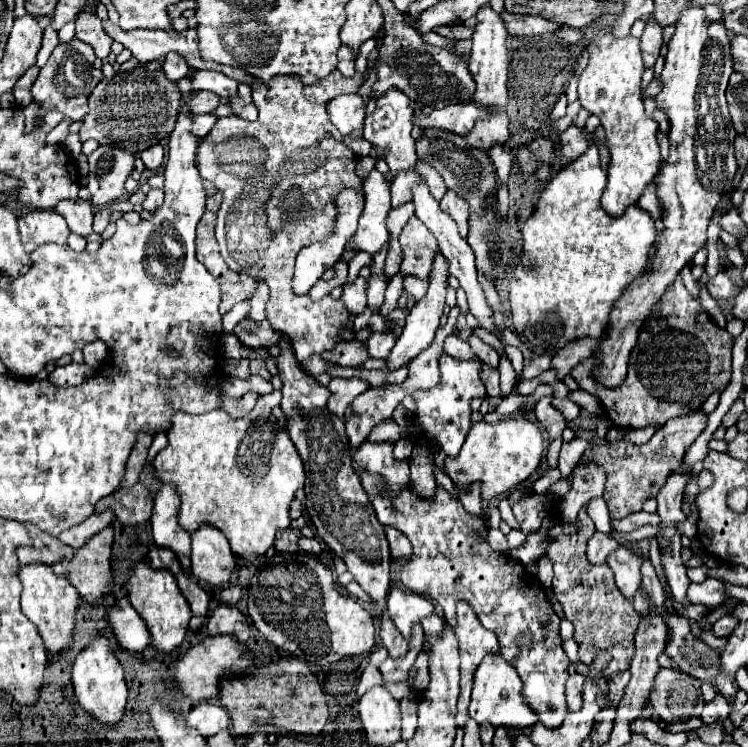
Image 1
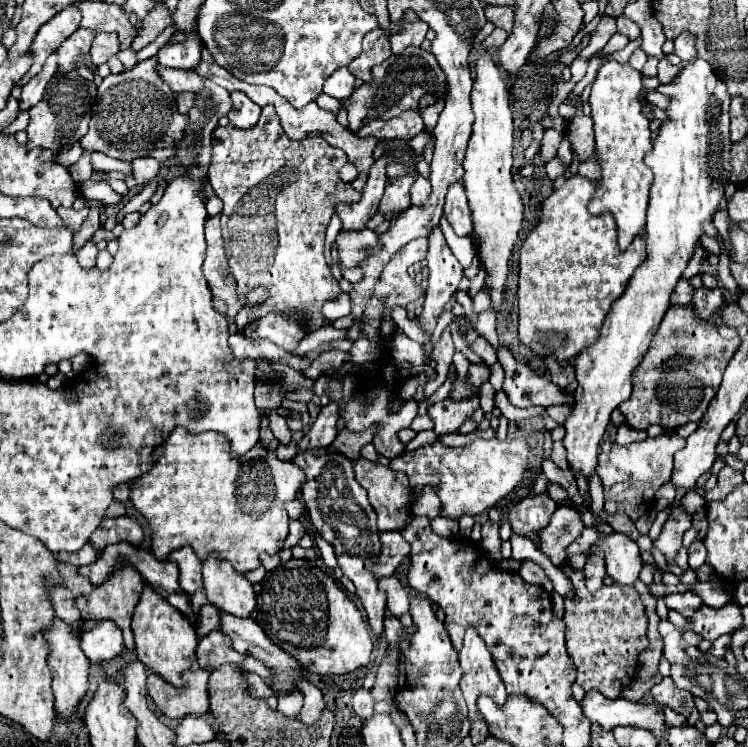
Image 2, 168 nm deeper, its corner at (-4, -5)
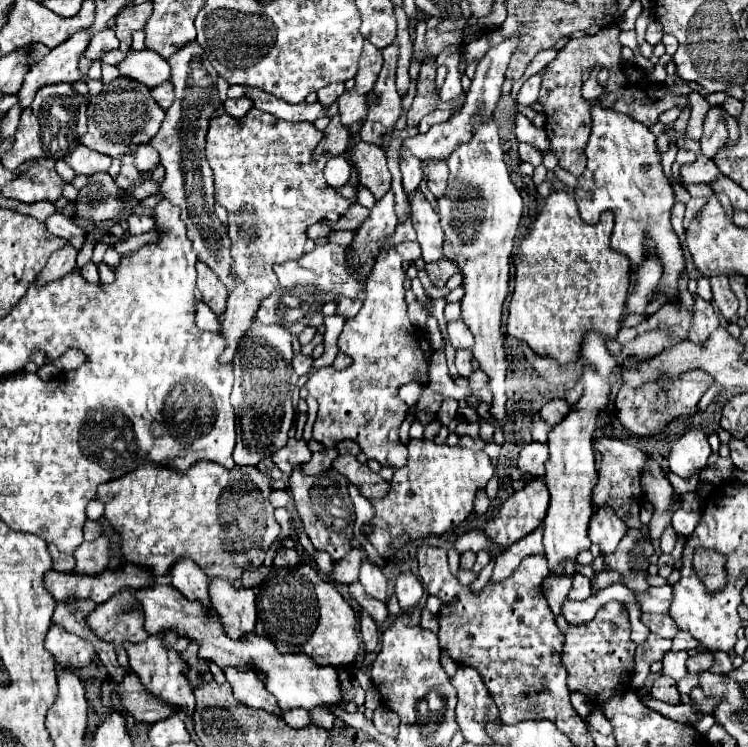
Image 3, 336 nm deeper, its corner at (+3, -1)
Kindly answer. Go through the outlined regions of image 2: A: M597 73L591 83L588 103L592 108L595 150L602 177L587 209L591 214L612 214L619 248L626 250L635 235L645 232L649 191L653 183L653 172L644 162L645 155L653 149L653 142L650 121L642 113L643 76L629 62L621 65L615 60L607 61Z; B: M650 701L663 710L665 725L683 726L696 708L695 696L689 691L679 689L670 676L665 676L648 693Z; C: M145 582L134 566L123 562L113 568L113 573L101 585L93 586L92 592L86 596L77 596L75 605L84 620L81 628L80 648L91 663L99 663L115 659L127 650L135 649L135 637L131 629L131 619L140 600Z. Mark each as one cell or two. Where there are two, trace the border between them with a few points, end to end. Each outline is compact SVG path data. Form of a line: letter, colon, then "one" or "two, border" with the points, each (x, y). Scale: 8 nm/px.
A: one
B: two, border (662, 709), (668, 707), (686, 718)
C: two, border (84, 620), (103, 618), (112, 620), (120, 629), (125, 647)

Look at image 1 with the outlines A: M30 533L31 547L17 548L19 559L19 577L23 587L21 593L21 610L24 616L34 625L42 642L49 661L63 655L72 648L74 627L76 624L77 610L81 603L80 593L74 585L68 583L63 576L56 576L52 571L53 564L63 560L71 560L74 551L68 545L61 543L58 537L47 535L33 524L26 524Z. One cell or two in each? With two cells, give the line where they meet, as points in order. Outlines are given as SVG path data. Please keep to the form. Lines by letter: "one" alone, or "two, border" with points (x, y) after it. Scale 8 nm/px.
A: two, border (21, 564), (41, 562), (51, 567)

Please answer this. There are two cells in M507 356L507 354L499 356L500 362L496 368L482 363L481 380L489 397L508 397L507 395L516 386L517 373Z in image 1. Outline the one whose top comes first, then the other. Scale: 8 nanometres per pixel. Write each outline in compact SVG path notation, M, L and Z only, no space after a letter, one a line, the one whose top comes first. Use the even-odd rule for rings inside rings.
M507 354L504 356L499 356L500 362L498 363L498 371L499 371L499 383L500 383L500 395L501 397L508 397L511 390L516 386L516 376L517 373L513 368L513 364L507 357Z
M482 363L481 367L481 380L486 387L486 393L489 397L500 397L500 383L499 383L498 368L492 368L487 364Z

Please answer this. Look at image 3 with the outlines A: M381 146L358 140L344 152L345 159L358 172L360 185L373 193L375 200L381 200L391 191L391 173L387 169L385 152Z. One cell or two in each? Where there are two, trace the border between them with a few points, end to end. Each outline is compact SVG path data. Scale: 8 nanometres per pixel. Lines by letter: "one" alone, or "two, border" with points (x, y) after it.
A: one

